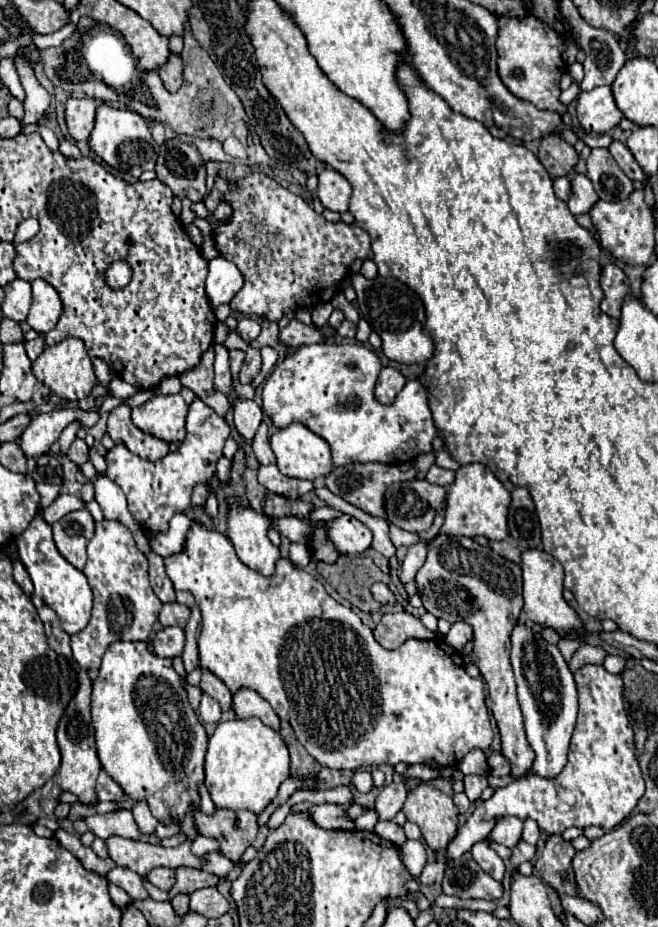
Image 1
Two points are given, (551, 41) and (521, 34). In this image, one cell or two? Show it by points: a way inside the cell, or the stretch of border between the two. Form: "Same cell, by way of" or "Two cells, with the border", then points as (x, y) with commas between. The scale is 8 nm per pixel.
Same cell, by way of (535, 38)

